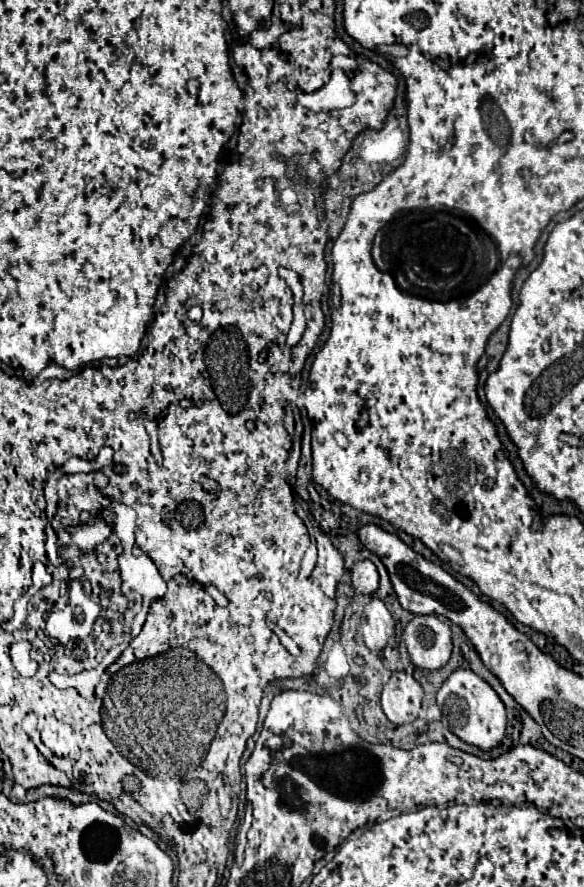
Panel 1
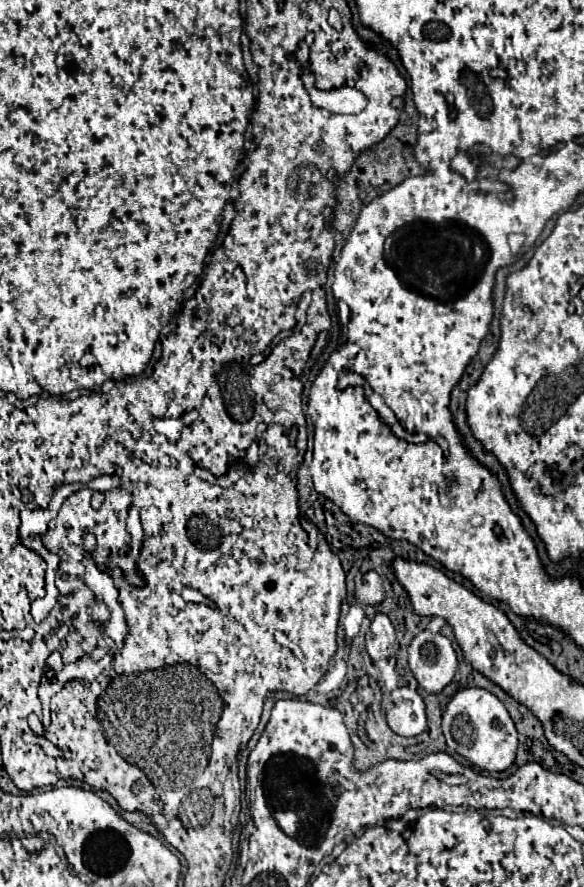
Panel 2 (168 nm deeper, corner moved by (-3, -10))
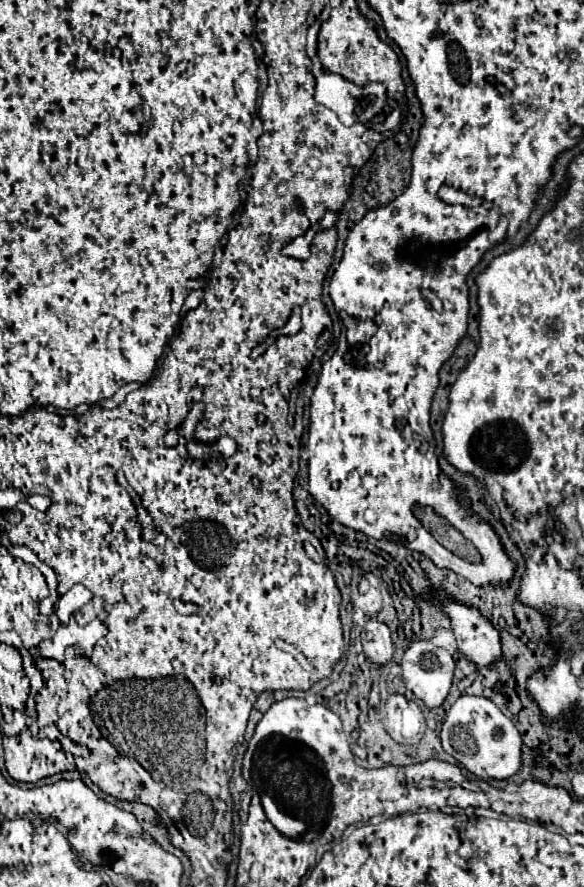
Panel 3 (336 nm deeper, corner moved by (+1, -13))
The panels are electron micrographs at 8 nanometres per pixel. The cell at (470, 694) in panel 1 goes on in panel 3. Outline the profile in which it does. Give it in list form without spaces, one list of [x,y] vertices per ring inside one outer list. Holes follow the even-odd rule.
[[[461,695],[449,709],[441,729],[443,749],[481,779],[507,779],[521,769],[521,733],[487,697]]]

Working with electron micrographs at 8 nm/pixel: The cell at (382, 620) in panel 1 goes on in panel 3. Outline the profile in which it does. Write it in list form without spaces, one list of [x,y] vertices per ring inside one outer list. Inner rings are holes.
[[[369,619],[361,631],[361,643],[363,651],[375,665],[385,665],[393,657],[393,641],[391,631],[385,623],[377,619]]]

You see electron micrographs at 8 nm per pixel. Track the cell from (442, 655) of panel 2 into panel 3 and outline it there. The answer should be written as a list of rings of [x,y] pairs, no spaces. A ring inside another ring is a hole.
[[[415,641],[403,655],[401,661],[403,667],[403,681],[409,691],[417,699],[421,699],[427,707],[441,707],[445,697],[449,695],[449,689],[453,685],[453,671],[455,671],[455,661],[451,653],[443,647],[435,647],[431,641]]]

